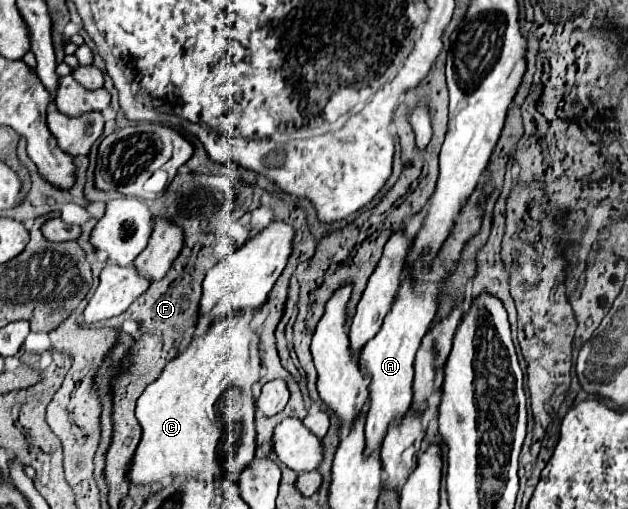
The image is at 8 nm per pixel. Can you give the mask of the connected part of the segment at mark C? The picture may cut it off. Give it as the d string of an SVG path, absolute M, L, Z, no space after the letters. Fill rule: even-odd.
M253 312L231 314L207 328L203 336L195 336L185 352L179 352L171 360L163 374L145 388L145 394L137 400L137 420L141 424L141 442L129 462L125 478L137 486L161 482L167 476L195 478L201 482L215 482L225 474L239 476L255 458L255 406L253 406L253 382L259 380L259 338L249 328Z

